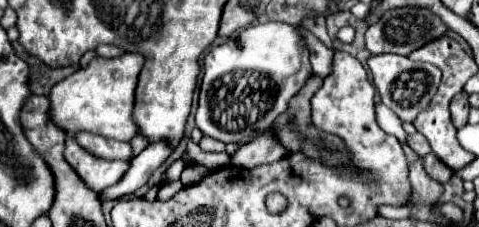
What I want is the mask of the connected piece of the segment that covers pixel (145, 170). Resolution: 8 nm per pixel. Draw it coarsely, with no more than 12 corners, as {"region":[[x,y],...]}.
{"region":[[166,141],[150,143],[102,201],[118,199],[146,185],[170,157]]}

